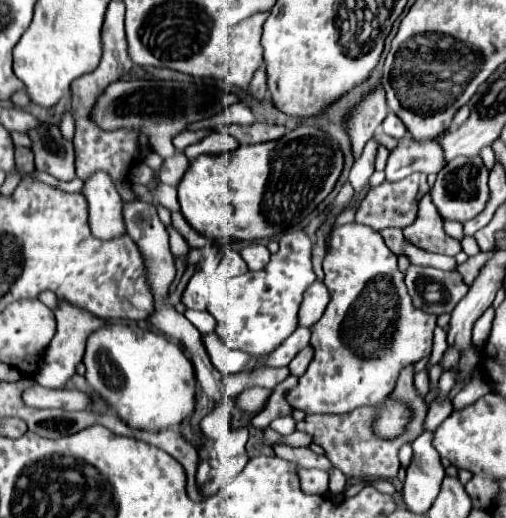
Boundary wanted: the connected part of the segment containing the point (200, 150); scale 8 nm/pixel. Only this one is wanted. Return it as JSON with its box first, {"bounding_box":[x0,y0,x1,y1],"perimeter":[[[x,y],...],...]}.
{"bounding_box":[185,134,239,160],"perimeter":[[[209,134],[203,142],[197,142],[185,150],[185,156],[189,160],[195,160],[201,154],[231,154],[239,148],[239,142],[231,134]]]}

